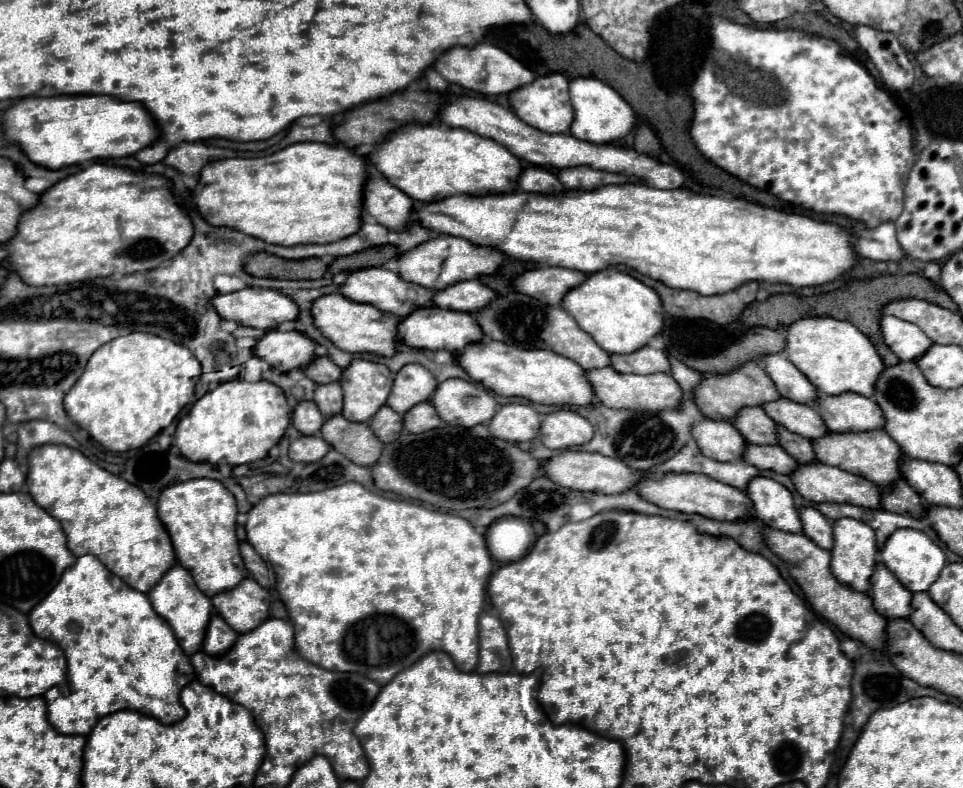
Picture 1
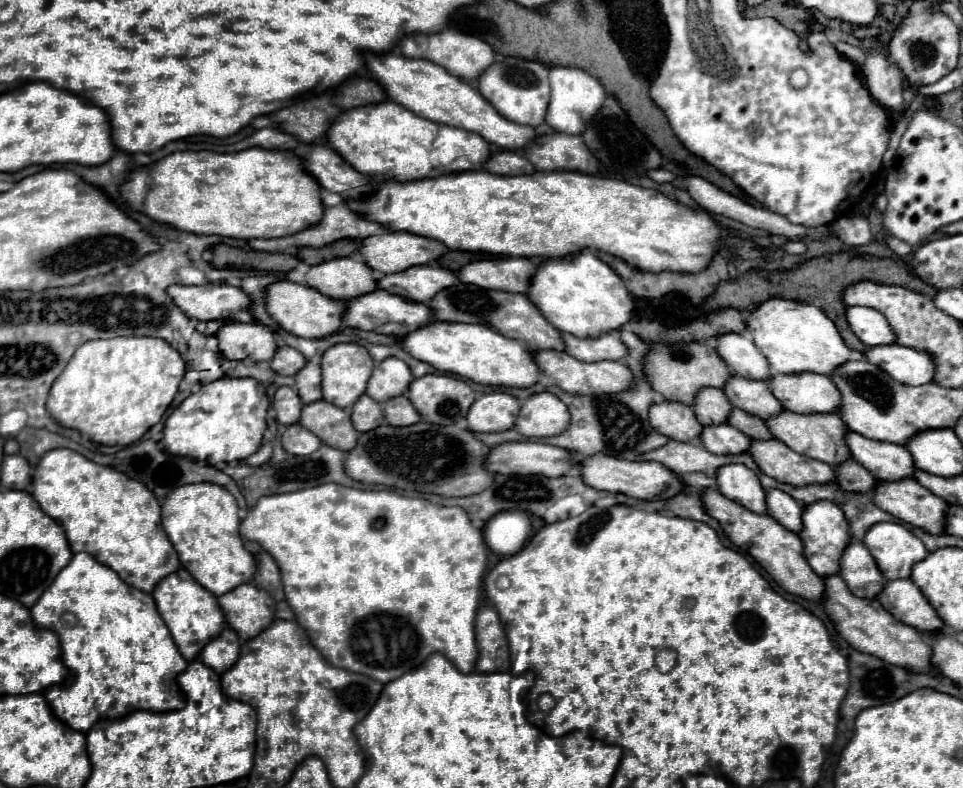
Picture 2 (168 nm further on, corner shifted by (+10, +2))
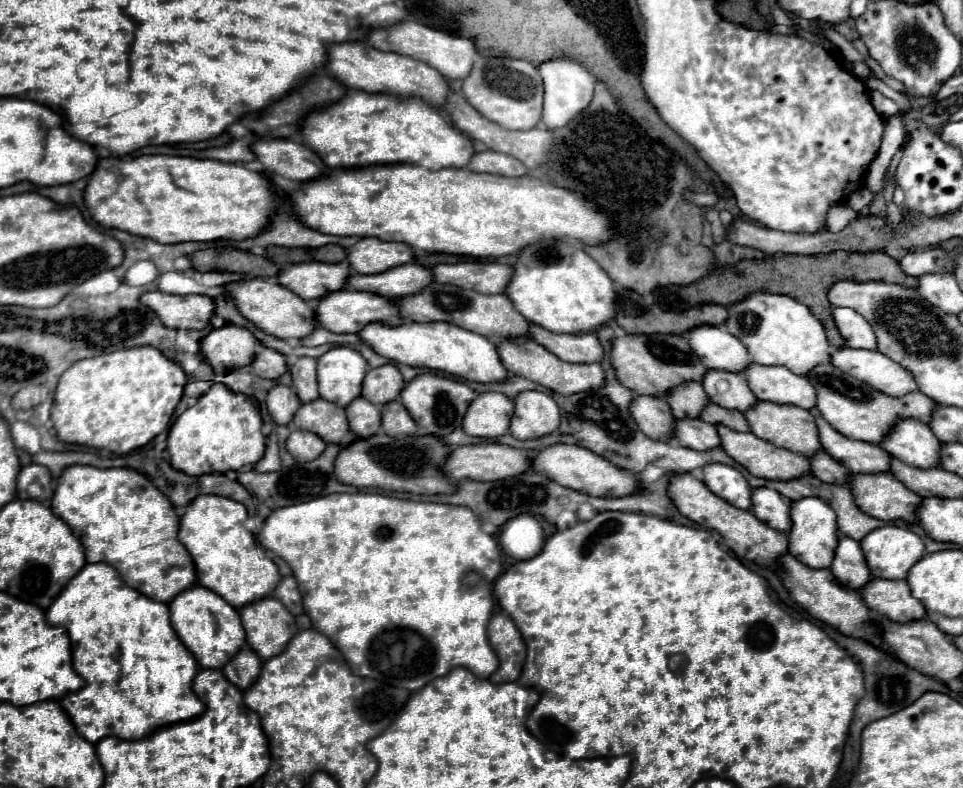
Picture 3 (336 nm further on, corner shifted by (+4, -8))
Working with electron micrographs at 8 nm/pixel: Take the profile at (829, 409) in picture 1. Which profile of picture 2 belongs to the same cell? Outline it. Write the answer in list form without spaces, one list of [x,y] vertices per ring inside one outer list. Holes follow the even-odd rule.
[[[776,374],[770,386],[782,406],[796,414],[828,414],[842,406],[838,386],[822,374]]]

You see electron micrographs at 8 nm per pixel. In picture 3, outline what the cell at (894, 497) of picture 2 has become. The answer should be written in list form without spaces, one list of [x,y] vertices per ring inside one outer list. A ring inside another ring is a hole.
[[[850,474],[848,486],[852,490],[856,506],[864,514],[884,522],[916,522],[916,508],[922,498],[908,490],[892,474]]]

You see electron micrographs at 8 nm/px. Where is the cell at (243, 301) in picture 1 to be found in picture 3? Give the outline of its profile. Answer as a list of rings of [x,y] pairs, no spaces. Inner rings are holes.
[[[156,290],[140,296],[140,302],[146,308],[152,308],[164,326],[176,330],[202,330],[214,316],[214,300],[200,294],[174,296]]]

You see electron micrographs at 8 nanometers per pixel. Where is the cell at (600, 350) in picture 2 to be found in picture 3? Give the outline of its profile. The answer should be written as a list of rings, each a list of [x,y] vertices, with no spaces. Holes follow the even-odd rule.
[[[538,324],[528,326],[528,338],[566,362],[600,362],[604,350],[594,334],[554,334]]]

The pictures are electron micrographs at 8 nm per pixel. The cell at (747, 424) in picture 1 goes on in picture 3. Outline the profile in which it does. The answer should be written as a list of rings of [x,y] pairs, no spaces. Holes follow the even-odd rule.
[[[684,382],[668,390],[666,402],[676,418],[698,418],[710,400],[700,382]]]

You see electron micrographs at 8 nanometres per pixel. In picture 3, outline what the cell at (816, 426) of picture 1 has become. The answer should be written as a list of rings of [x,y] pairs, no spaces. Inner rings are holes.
[[[706,370],[704,378],[702,378],[702,386],[704,386],[704,392],[710,398],[710,402],[714,402],[722,408],[746,412],[756,402],[756,396],[748,388],[746,378],[738,372]]]

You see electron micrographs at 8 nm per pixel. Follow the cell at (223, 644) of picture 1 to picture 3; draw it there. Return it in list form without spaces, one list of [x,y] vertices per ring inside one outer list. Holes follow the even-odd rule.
[[[246,646],[222,668],[222,672],[232,684],[244,690],[248,684],[252,684],[252,680],[256,680],[256,676],[260,676],[260,664],[260,656],[256,656],[256,652]]]

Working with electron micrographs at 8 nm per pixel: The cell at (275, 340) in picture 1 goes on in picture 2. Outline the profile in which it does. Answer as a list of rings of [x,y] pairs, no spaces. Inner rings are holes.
[[[230,322],[216,334],[220,342],[220,352],[228,360],[252,360],[270,362],[274,350],[278,350],[276,334],[262,324],[242,324]]]

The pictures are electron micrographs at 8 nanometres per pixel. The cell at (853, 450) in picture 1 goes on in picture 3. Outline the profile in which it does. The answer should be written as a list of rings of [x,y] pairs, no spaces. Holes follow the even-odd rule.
[[[758,400],[752,408],[748,408],[744,412],[744,418],[746,418],[748,428],[754,436],[768,440],[768,442],[772,442],[780,448],[798,452],[806,458],[814,456],[822,448],[822,444],[818,440],[818,430],[816,430],[814,418],[804,408],[792,408],[790,404],[772,404],[772,402],[766,402],[766,400]]]

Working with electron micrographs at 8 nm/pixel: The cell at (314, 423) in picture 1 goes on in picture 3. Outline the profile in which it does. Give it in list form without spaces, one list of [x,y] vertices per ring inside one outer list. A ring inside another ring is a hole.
[[[276,384],[266,394],[266,408],[276,424],[288,424],[294,418],[296,410],[300,408],[300,400],[298,400],[294,388]]]

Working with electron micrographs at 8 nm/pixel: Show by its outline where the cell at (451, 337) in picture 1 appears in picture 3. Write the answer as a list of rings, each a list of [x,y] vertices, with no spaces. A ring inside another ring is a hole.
[[[348,288],[322,296],[314,308],[314,320],[326,330],[342,332],[342,334],[346,334],[346,332],[356,334],[356,332],[360,332],[360,328],[364,328],[364,324],[370,324],[376,320],[390,324],[390,326],[396,326],[402,322],[396,312],[396,306],[388,298],[376,296],[372,292],[356,292],[356,290],[348,290]]]

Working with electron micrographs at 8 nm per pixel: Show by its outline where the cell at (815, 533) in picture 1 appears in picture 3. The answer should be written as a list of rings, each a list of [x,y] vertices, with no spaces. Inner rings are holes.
[[[766,486],[752,490],[752,514],[774,530],[788,532],[790,528],[790,502]]]

